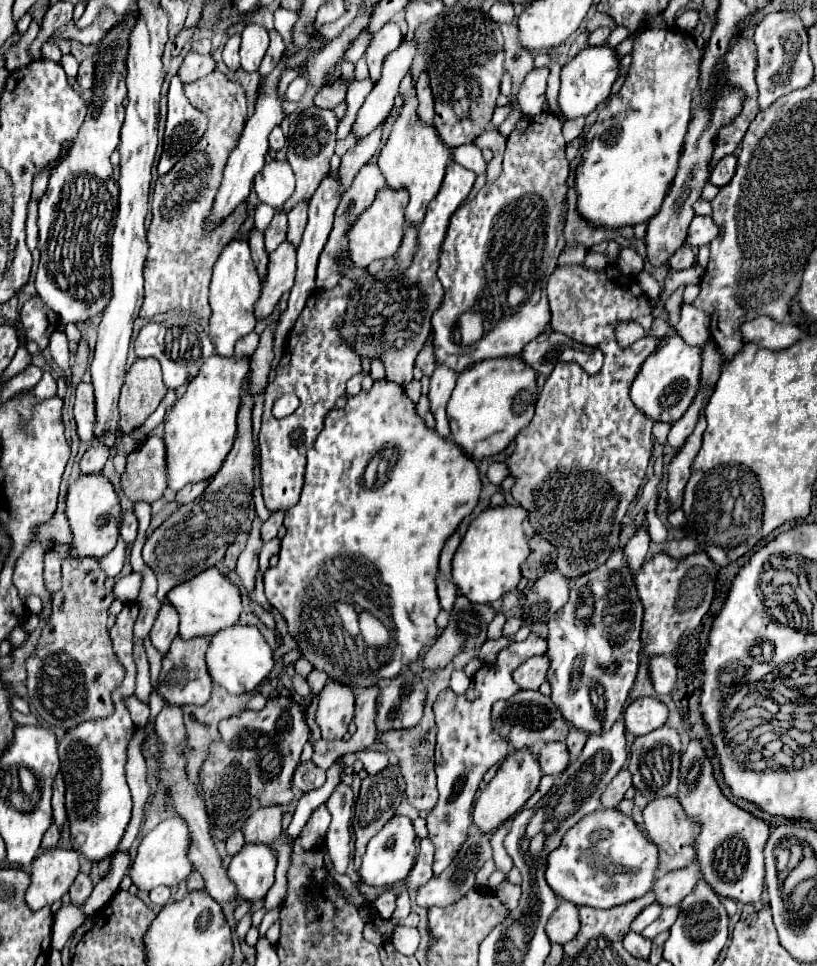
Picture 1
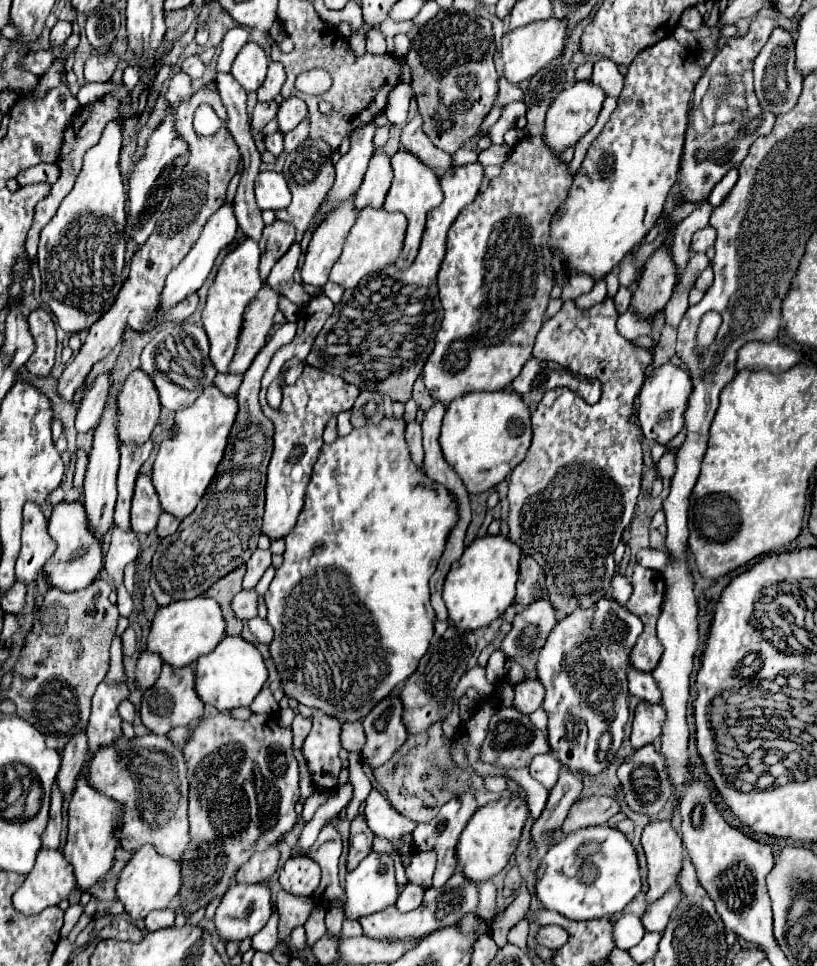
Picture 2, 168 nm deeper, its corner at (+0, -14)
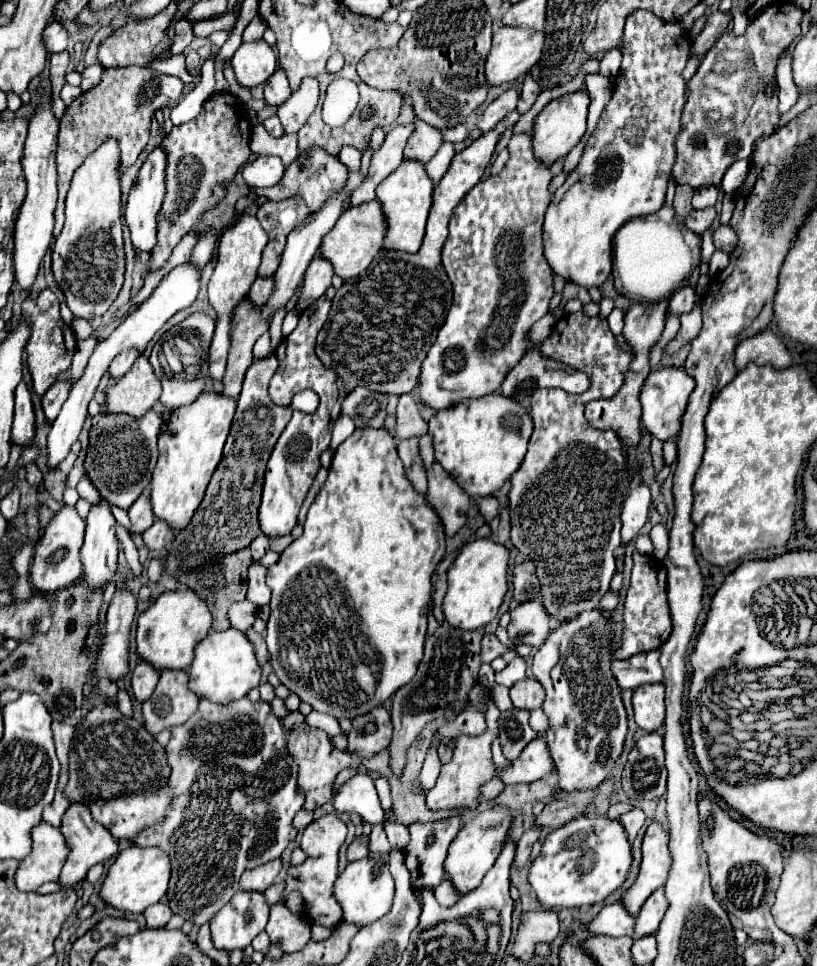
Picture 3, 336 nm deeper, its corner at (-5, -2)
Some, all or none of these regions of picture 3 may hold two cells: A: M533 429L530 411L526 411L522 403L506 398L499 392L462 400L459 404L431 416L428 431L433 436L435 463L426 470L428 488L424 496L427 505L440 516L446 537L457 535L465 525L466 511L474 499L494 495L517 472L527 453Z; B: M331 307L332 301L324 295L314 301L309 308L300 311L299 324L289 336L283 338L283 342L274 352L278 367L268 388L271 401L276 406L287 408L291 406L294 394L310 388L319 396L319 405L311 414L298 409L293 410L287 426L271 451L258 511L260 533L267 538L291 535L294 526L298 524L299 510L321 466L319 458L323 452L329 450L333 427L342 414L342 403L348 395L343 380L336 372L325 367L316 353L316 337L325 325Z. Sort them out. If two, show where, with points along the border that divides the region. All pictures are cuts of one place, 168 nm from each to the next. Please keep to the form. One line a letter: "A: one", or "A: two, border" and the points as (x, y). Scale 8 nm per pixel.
A: two, border (435, 463), (438, 463), (472, 500)
B: one

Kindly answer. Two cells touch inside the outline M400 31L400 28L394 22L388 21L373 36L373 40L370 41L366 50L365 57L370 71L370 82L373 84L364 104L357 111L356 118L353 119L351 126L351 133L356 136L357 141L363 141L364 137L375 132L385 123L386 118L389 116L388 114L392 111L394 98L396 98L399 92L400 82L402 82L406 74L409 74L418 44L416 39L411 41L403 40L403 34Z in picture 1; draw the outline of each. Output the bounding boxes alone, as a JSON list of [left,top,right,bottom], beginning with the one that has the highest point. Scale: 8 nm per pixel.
[[365,21,403,83],[351,39,417,141]]

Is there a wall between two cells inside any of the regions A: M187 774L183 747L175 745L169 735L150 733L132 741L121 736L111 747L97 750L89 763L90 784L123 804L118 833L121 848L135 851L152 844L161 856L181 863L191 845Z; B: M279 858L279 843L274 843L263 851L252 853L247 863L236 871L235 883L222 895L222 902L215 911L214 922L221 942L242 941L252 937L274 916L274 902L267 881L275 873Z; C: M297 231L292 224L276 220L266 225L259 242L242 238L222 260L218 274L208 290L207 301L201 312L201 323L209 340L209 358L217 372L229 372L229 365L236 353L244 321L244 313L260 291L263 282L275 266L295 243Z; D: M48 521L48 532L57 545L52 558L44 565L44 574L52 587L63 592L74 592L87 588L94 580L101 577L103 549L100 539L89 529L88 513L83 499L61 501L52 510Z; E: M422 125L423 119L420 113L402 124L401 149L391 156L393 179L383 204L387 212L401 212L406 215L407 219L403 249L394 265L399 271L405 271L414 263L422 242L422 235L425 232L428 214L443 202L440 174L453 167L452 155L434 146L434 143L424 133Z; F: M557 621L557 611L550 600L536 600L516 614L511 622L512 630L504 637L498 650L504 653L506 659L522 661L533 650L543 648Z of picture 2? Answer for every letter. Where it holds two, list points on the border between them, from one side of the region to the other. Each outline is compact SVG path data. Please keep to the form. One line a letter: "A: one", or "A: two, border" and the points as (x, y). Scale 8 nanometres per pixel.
A: one
B: two, border (266, 881), (252, 883), (235, 882)
C: two, border (258, 242), (260, 252), (258, 273), (263, 281)
D: one
E: two, border (401, 149), (410, 151), (439, 174)
F: one

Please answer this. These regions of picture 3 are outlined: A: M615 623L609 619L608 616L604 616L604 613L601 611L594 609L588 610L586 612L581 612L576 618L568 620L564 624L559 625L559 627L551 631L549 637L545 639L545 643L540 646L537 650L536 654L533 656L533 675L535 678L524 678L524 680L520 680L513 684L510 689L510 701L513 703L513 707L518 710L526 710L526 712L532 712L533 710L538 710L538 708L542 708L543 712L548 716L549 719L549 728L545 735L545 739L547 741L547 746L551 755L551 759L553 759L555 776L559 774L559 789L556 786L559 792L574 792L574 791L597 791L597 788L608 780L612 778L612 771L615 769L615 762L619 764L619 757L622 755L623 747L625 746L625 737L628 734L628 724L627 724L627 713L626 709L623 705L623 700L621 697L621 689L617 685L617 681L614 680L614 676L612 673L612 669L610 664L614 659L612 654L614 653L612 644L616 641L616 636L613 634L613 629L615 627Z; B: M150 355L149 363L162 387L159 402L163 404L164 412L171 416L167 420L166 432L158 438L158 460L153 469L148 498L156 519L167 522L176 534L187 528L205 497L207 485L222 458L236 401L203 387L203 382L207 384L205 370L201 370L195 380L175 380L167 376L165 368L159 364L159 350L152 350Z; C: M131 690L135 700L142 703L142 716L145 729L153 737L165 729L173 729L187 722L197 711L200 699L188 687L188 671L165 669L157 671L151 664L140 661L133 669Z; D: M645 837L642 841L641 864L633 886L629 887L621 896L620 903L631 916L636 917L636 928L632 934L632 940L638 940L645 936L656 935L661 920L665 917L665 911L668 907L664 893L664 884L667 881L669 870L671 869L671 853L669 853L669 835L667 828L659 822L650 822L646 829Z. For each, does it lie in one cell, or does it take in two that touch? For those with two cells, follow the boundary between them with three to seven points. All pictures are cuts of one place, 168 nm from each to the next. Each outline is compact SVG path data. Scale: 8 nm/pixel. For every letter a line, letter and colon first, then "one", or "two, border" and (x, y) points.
A: two, border (536, 678), (545, 692), (542, 707)
B: two, border (206, 389), (191, 403), (179, 407), (171, 414)
C: two, border (160, 671), (151, 695), (141, 702)
D: two, border (663, 887), (659, 887), (642, 904), (637, 917)

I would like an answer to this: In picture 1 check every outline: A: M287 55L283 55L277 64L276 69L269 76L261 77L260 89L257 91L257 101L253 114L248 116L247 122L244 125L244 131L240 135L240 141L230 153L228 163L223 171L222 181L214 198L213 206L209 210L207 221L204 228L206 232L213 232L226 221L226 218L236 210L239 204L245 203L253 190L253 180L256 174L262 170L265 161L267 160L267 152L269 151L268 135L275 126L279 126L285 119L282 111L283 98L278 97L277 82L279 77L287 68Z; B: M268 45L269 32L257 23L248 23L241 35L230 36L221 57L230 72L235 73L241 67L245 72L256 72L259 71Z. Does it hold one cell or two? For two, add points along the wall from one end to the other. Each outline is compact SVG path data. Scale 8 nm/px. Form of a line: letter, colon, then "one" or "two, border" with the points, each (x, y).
A: one
B: two, border (241, 35), (238, 47), (238, 58), (241, 66)

